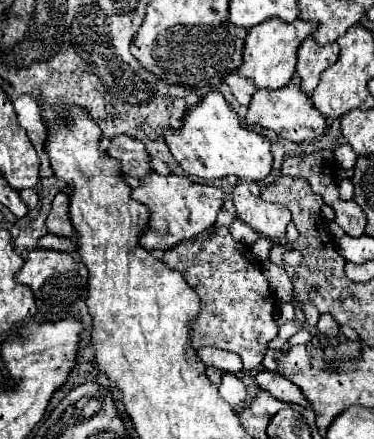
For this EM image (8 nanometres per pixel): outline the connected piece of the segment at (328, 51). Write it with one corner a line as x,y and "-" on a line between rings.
306,38
298,48
296,74
302,78
302,90
310,96
320,82
320,74
338,60
338,44
318,46
312,38

